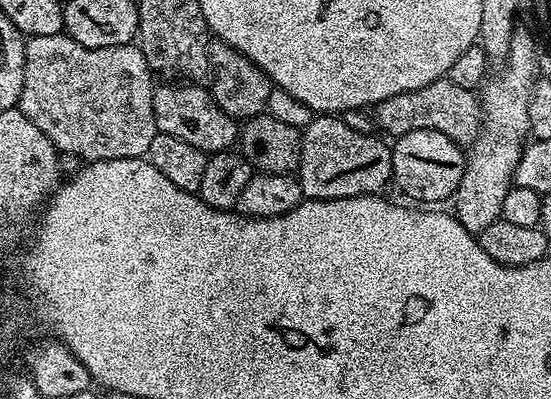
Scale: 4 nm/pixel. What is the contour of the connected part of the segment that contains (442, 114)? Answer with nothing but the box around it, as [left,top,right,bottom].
[374,77,480,145]

